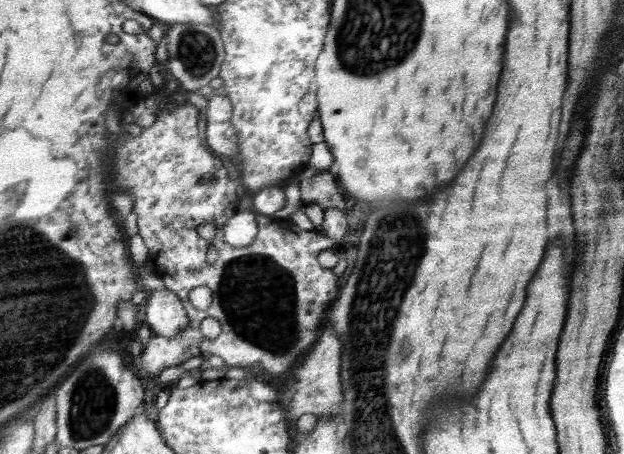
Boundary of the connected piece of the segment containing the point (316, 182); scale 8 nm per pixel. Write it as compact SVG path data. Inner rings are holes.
M329 170L317 173L308 179L303 179L298 183L301 191L302 203L306 206L309 203L315 203L324 210L327 208L337 208L345 214L343 206L343 196L340 192L341 186L337 176Z

